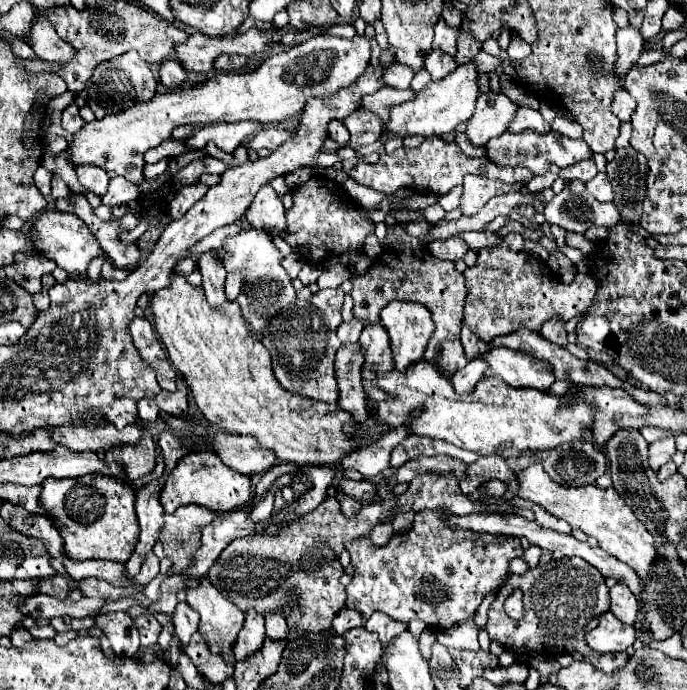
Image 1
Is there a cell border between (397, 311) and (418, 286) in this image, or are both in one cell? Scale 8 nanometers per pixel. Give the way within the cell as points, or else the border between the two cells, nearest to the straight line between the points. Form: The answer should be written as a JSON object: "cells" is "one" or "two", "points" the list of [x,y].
{"cells":"two","points":[[380,323],[381,311],[393,301],[417,302],[427,307],[432,315],[435,328],[434,334],[431,335],[429,344],[425,349],[424,360]]}

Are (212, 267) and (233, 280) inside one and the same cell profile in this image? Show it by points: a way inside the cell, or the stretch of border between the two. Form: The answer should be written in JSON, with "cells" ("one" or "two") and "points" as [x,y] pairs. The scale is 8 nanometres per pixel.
{"cells":"two","points":[[228,272],[225,281],[225,293],[227,299],[229,299],[229,302]]}

